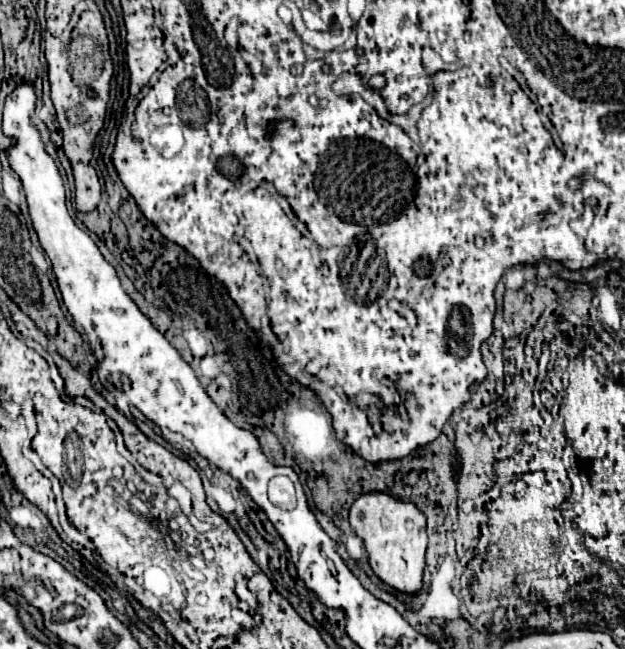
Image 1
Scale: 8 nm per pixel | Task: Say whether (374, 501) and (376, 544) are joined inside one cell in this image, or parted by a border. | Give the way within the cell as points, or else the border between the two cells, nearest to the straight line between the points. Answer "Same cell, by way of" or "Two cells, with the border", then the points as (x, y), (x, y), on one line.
Same cell, by way of (376, 523)

